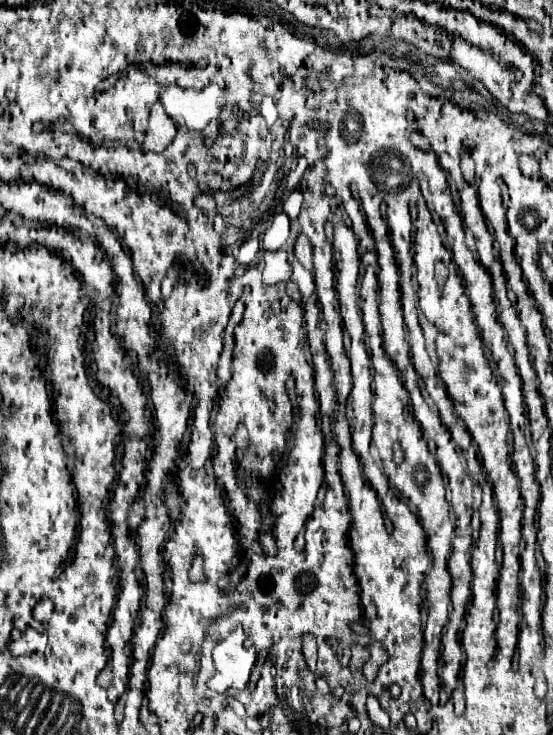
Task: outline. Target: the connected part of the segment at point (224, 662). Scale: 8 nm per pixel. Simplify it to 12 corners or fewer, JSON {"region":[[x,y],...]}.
{"region":[[236,627],[213,650],[214,675],[207,687],[223,695],[228,675],[248,674],[254,646],[244,647]]}

